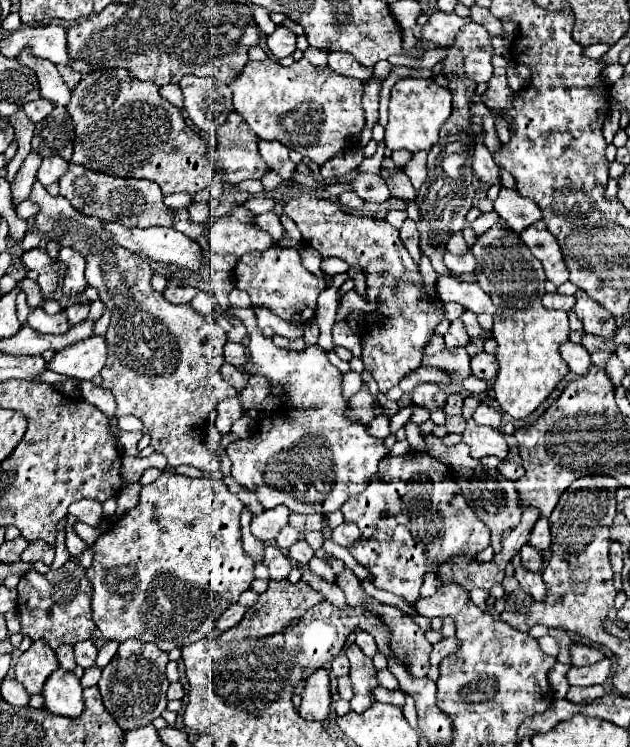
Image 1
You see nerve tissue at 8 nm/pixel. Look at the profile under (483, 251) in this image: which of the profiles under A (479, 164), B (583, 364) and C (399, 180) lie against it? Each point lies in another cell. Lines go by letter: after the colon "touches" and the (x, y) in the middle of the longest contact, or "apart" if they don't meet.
A: apart
B: touches (562, 357)
C: apart

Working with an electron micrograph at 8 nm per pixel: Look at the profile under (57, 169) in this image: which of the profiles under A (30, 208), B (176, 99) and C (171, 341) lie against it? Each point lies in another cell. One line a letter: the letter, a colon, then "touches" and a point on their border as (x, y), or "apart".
A: apart
B: apart
C: touches (40, 183)

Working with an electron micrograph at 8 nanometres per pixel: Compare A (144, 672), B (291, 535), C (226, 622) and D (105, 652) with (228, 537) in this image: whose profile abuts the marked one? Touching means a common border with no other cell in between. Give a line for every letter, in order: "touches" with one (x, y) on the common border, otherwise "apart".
A: touches (145, 641)
B: apart
C: touches (222, 612)
D: touches (113, 639)

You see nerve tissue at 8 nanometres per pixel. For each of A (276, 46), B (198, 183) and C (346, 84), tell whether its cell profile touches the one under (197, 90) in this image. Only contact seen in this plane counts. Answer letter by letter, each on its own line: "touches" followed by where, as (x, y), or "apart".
A: apart
B: touches (191, 124)
C: touches (231, 97)

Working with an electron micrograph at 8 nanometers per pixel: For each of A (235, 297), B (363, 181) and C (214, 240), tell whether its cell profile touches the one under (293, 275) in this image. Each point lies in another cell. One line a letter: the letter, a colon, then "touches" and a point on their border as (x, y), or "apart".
A: touches (247, 293)
B: apart
C: touches (256, 251)

